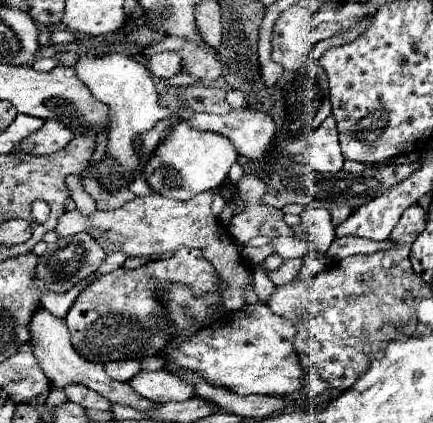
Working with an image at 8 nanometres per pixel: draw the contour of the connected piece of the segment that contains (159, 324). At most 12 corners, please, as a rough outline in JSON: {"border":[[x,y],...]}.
{"border":[[199,249],[117,269],[65,317],[87,361],[145,359],[171,341],[155,289],[217,287]]}

